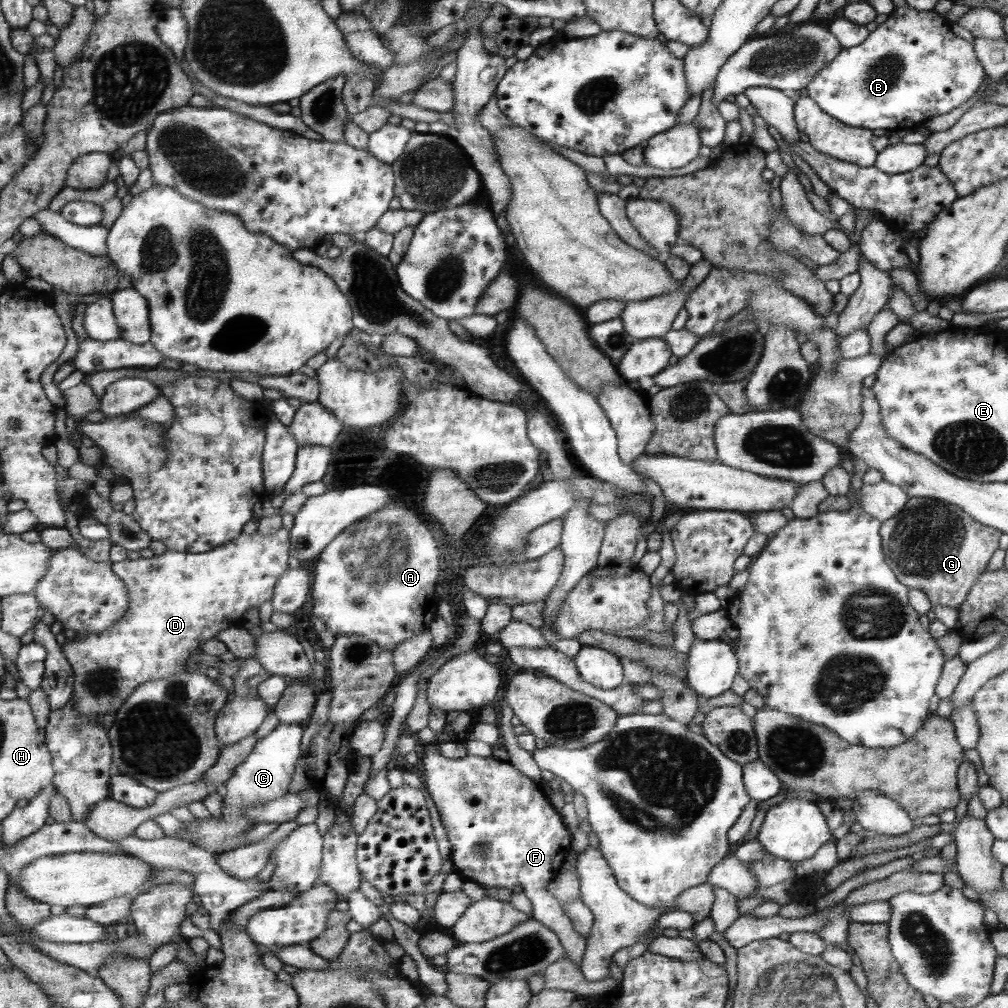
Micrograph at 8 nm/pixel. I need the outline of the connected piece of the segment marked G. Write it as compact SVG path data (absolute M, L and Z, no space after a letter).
M908 498L908 502L892 519L880 523L879 533L880 540L885 540L884 560L889 560L889 568L893 568L892 571L897 572L897 576L901 576L900 583L924 592L931 607L941 605L955 609L967 598L972 584L996 553L997 540L1002 532L973 520L957 505L933 498Z

